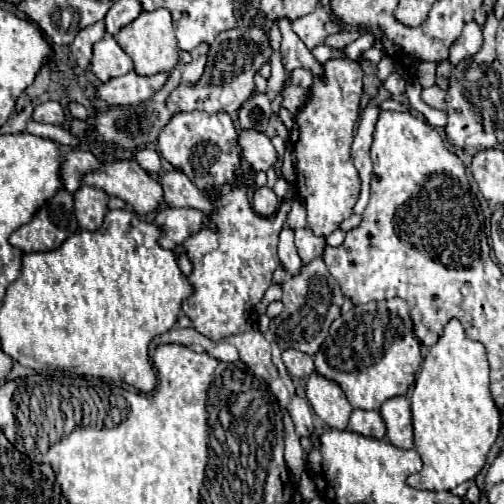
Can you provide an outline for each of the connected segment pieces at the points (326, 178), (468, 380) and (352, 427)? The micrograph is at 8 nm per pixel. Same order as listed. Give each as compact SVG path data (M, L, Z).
M329 59L323 65L323 73L313 79L311 95L291 129L291 145L297 157L297 193L307 207L307 227L315 235L327 237L333 233L341 221L353 215L353 205L359 197L361 179L353 165L351 143L361 95L361 65L351 59Z
M451 319L439 341L425 355L415 379L410 398L412 423L415 427L415 451L421 455L423 469L407 477L407 485L427 491L451 491L457 485L471 481L485 465L487 453L497 441L501 429L501 413L489 393L489 363L483 343L471 341L463 325Z
M355 409L351 413L347 431L355 431L359 435L367 435L367 437L375 437L375 439L383 439L387 433L379 411L361 411L361 409Z

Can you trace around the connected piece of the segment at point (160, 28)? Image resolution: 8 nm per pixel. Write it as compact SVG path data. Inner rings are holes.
M157 9L157 11L143 11L133 23L125 25L117 35L115 41L121 45L121 49L133 59L135 63L135 73L137 75L155 75L155 73L167 73L171 71L177 61L177 43L175 43L175 31L171 23L171 15L167 9Z

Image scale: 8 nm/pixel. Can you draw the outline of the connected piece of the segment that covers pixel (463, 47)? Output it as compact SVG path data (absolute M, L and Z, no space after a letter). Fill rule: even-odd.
M469 21L469 23L465 23L465 29L463 29L461 37L453 43L451 53L449 53L449 61L455 65L461 59L467 59L467 57L475 55L481 45L483 45L481 27L475 21Z

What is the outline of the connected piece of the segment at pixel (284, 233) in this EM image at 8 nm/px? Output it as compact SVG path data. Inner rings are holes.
M289 227L281 229L281 233L279 233L279 259L281 259L283 267L287 269L287 273L291 273L291 275L299 273L299 267L303 261L299 259L297 251L295 251L293 229L289 229Z

